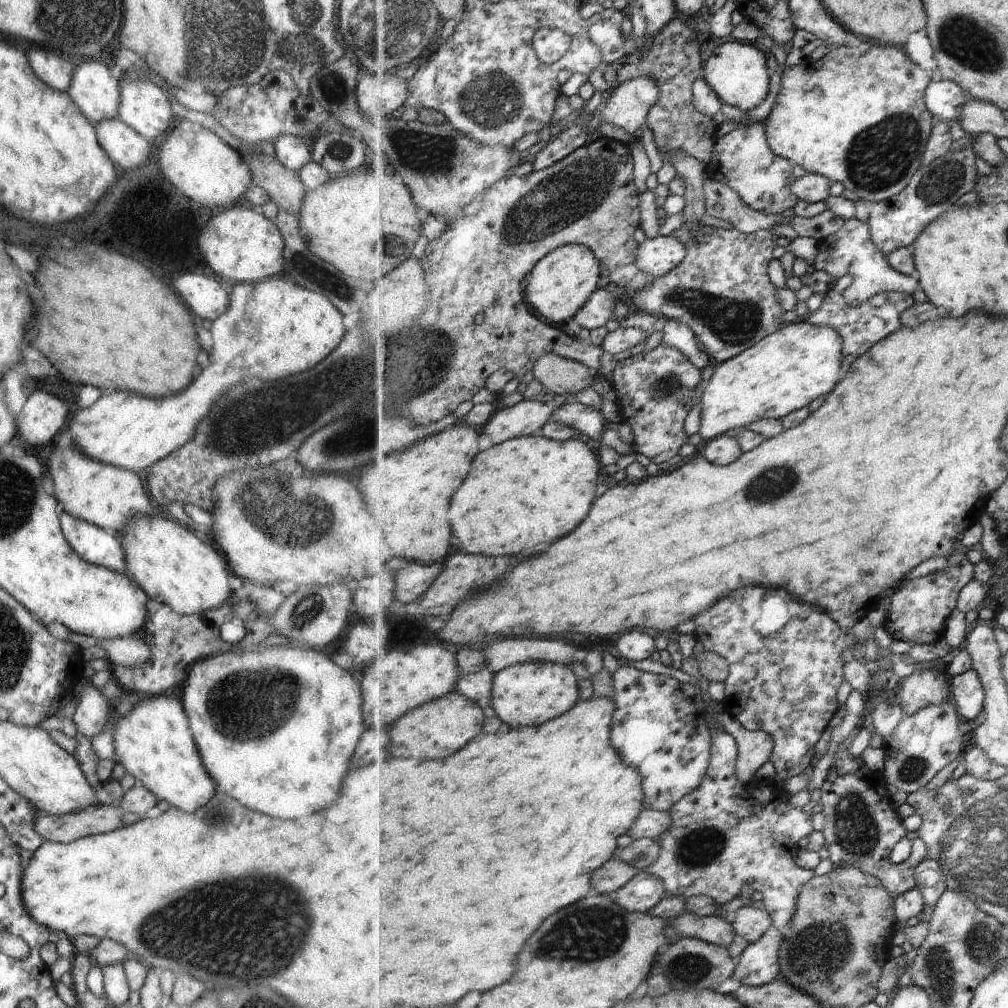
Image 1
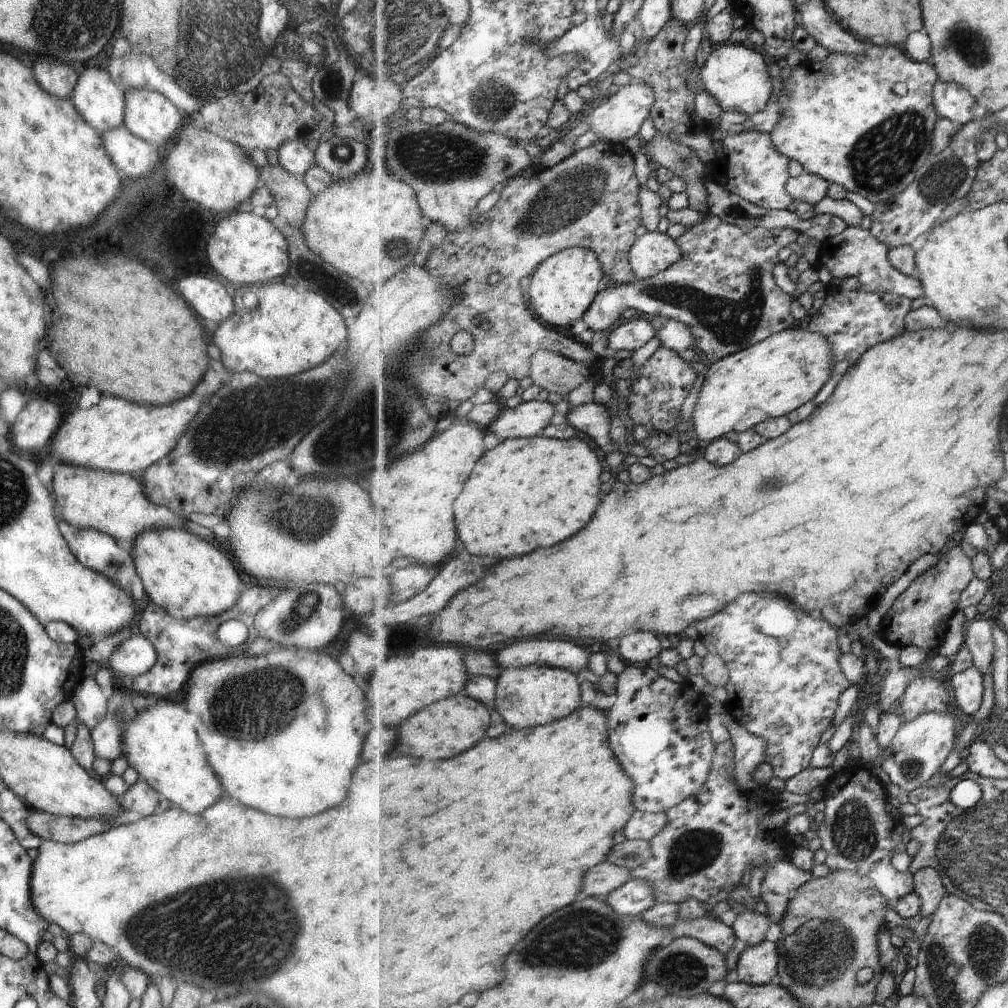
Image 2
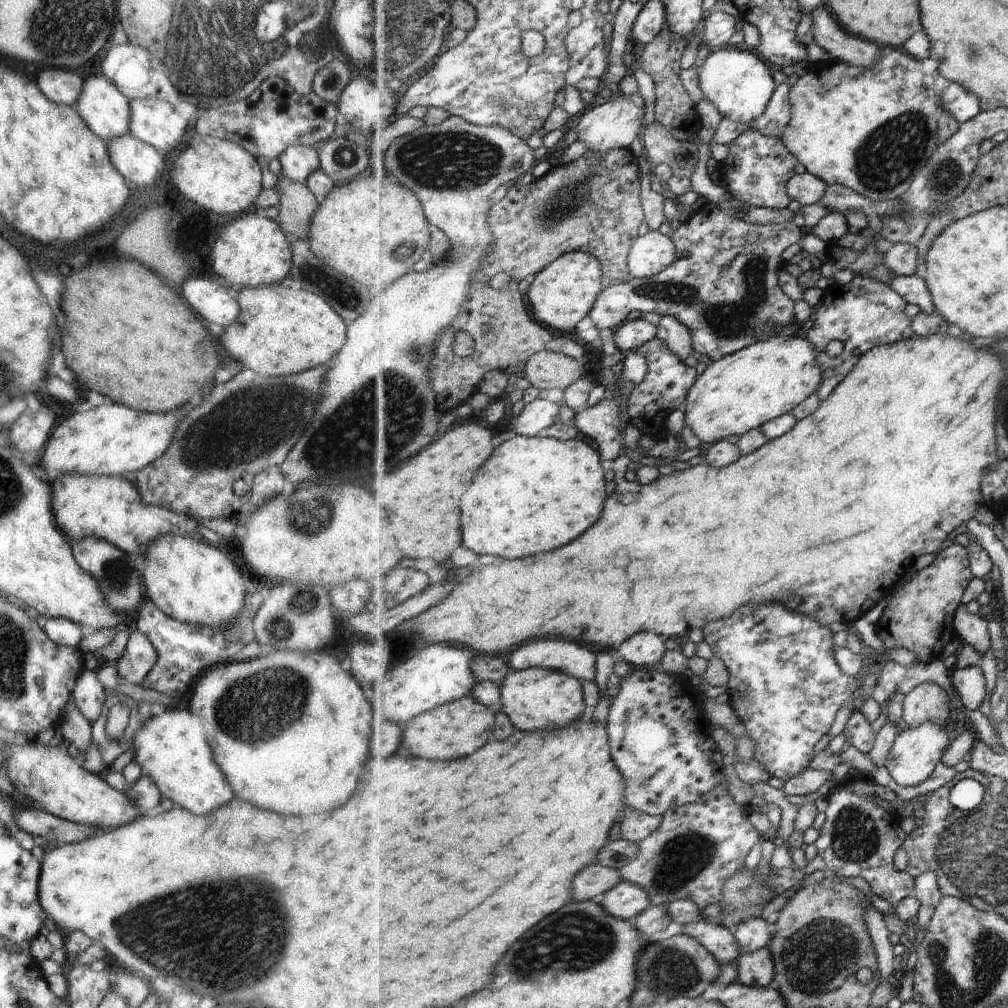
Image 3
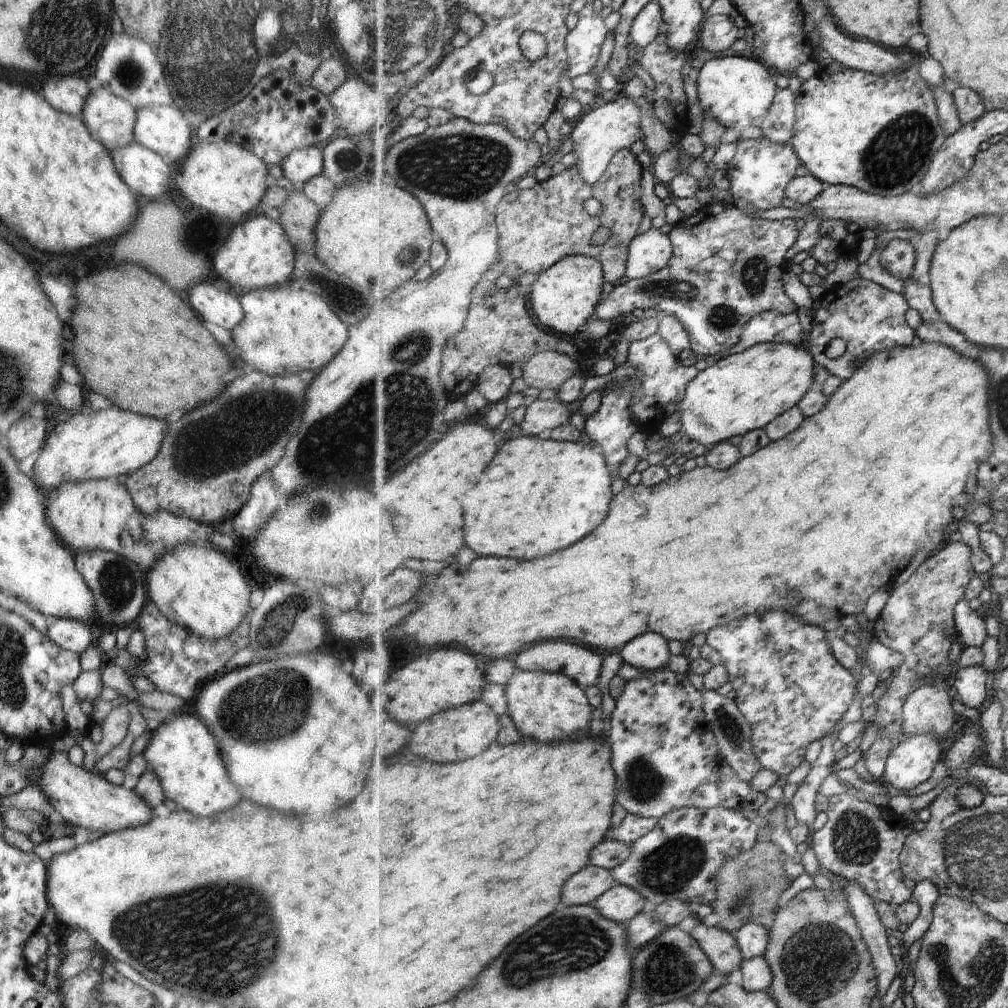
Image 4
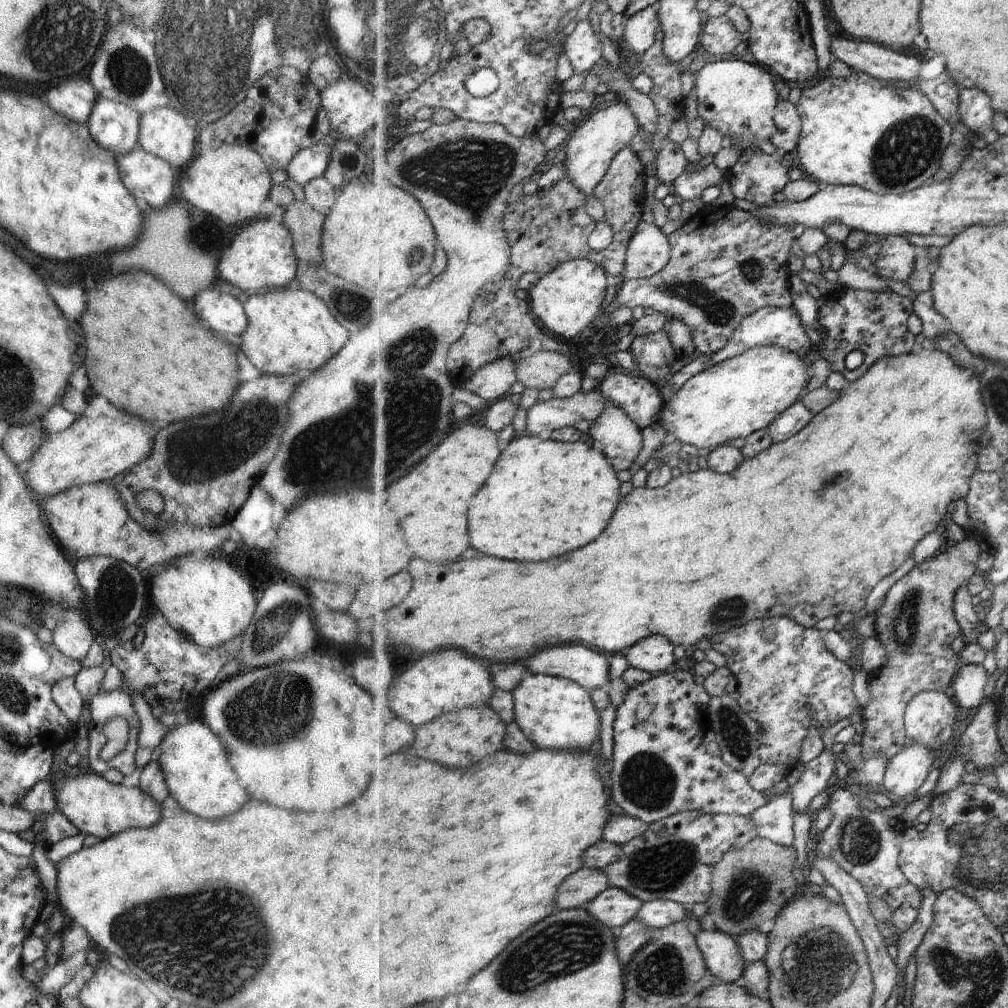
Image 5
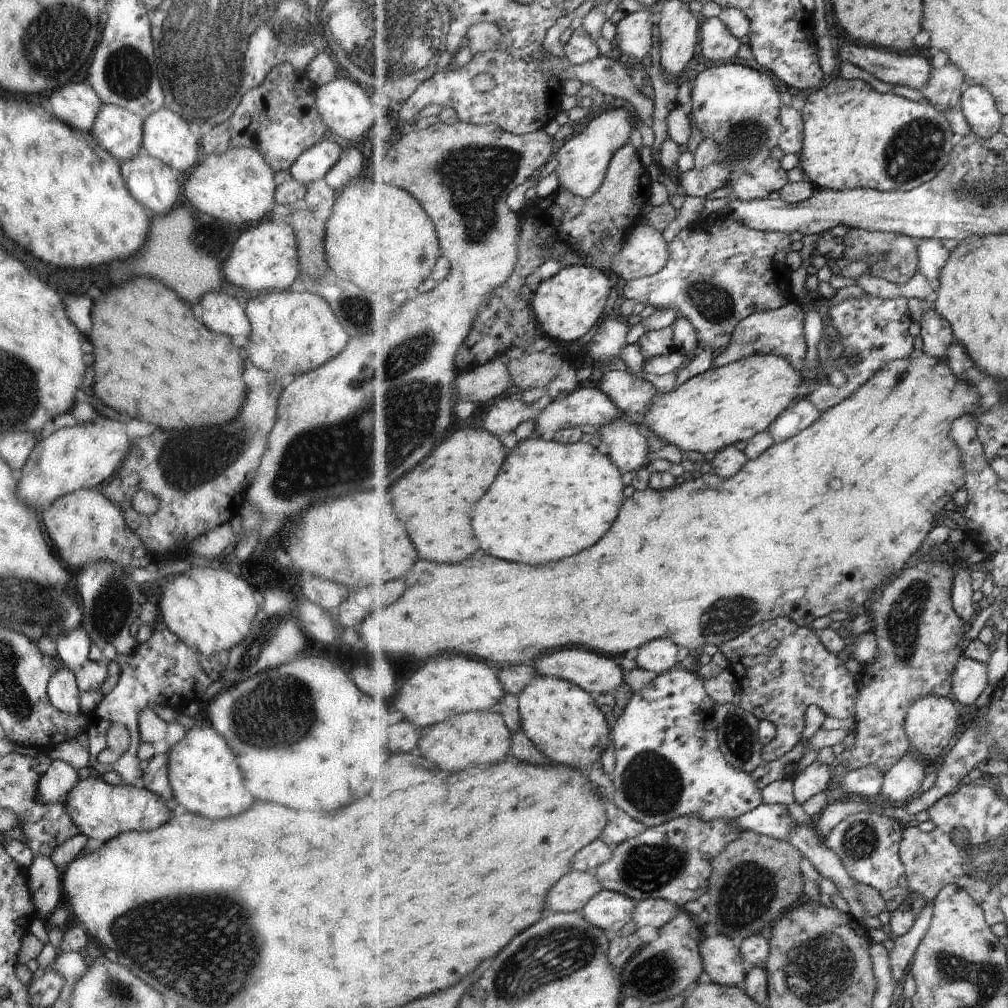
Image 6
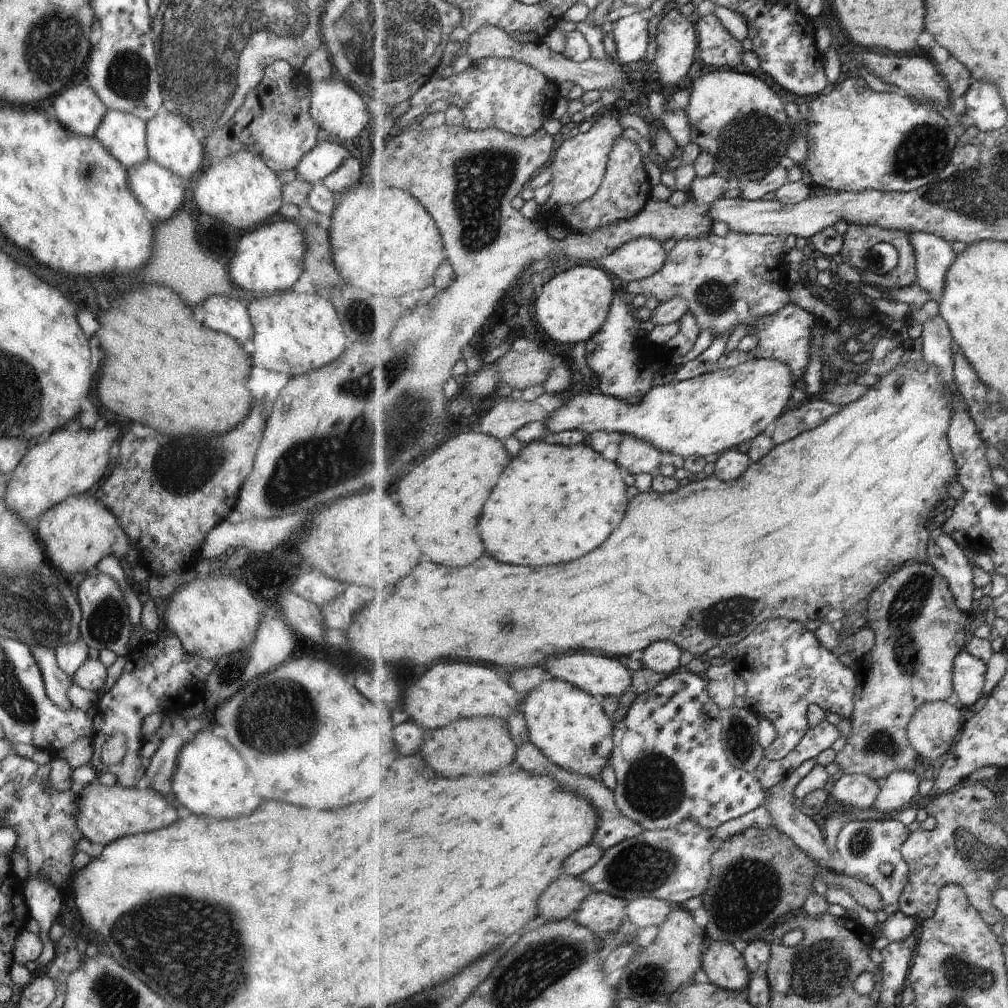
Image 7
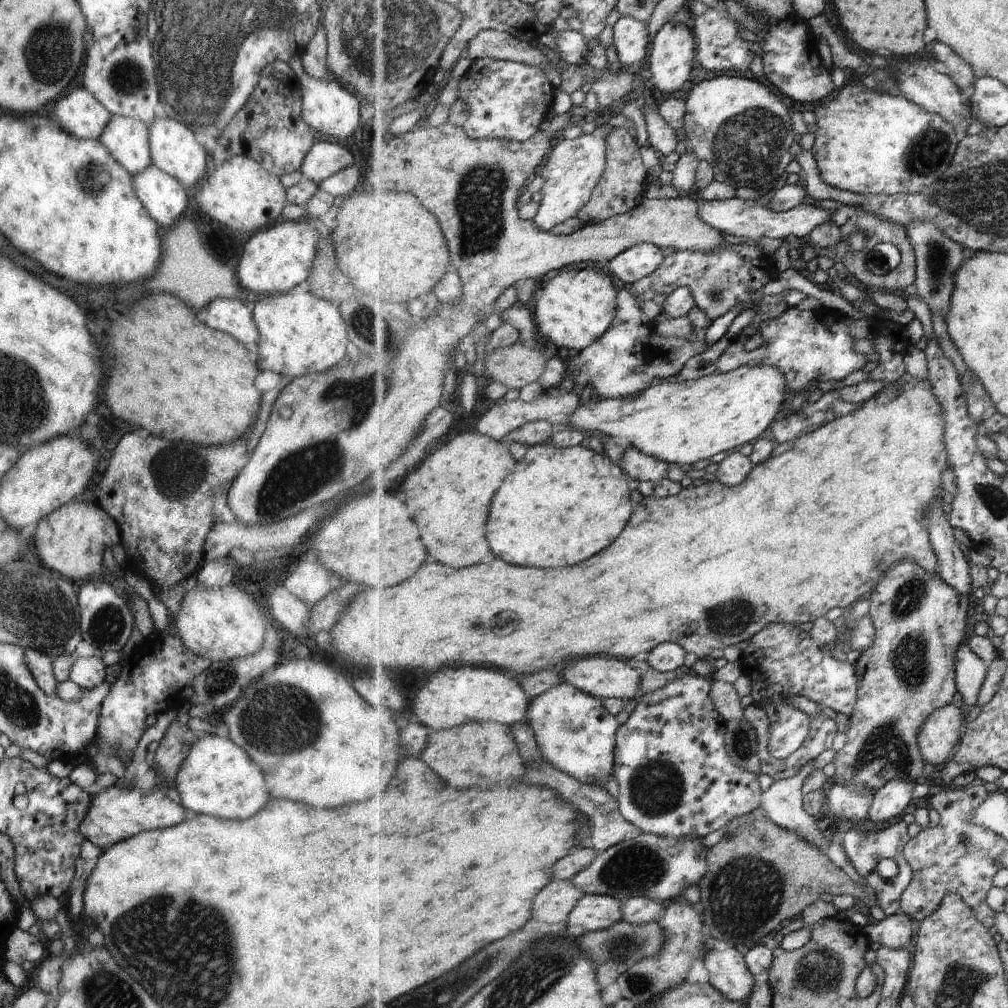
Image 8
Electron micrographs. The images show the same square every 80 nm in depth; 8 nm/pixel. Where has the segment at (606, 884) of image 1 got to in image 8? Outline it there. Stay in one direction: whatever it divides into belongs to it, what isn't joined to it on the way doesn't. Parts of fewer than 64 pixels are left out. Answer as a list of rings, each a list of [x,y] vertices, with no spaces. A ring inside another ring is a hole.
[[[553,880],[534,901],[533,918],[549,925],[568,925],[572,912],[586,896],[572,881]]]

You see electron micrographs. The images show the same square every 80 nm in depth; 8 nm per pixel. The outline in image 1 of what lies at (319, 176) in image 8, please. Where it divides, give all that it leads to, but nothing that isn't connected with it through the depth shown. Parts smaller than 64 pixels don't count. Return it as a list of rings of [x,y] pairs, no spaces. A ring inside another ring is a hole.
[[[280,136],[275,142],[275,149],[275,158],[288,170],[298,172],[304,164],[313,160],[307,141],[299,136]]]

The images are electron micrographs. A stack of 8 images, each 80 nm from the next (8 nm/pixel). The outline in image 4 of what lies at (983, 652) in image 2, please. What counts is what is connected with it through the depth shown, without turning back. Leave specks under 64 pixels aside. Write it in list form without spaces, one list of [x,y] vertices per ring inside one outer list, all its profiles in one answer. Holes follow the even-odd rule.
[[[966,598],[957,604],[956,615],[961,644],[982,648],[990,636],[986,630],[986,619],[970,606],[970,601]]]

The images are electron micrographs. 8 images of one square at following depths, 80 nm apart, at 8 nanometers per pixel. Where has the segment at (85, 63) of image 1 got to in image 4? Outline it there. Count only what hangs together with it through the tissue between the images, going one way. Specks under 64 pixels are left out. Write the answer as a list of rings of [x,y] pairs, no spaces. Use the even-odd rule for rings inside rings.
[[[92,83],[80,117],[90,134],[110,150],[134,141],[137,110],[127,100],[116,96],[110,87]]]

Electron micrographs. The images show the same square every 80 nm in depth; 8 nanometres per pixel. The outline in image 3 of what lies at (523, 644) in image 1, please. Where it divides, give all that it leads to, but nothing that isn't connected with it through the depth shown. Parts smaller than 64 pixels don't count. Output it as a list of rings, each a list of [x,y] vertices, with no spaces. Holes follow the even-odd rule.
[[[536,640],[520,646],[518,650],[504,657],[515,670],[546,668],[570,674],[582,682],[596,682],[598,655],[578,642]]]

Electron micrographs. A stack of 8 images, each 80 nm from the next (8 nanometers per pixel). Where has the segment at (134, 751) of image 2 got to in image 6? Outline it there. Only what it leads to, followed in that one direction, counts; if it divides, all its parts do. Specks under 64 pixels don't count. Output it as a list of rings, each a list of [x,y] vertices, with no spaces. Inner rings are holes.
[[[195,724],[183,738],[171,745],[168,753],[168,778],[173,797],[186,807],[187,812],[212,818],[228,818],[242,814],[252,804],[252,794],[246,788],[245,778],[230,752],[223,736],[211,726]]]

